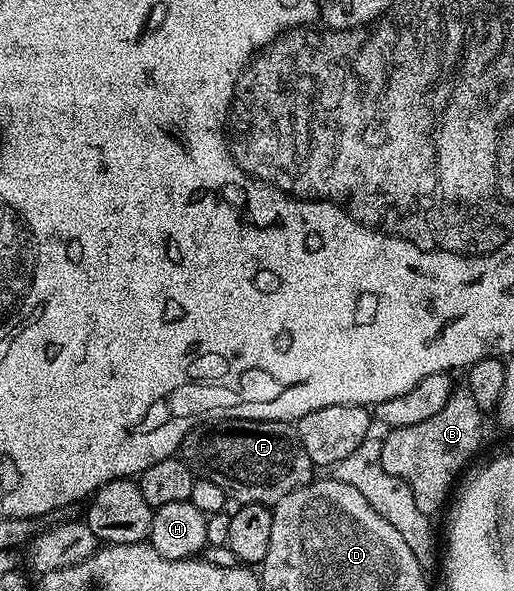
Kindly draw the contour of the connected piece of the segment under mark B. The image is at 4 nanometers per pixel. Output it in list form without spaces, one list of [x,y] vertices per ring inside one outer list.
[[[460,386],[434,418],[426,418],[426,422],[418,422],[418,426],[393,428],[387,433],[388,437],[380,440],[382,470],[408,485],[422,514],[435,517],[435,512],[447,502],[456,475],[471,462],[472,455],[480,448],[484,416],[478,402],[474,402],[474,394],[470,394],[468,387]]]

